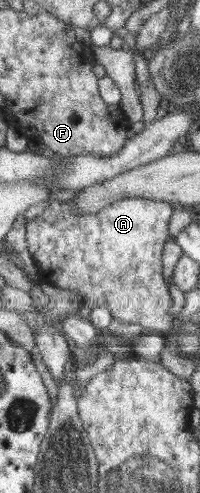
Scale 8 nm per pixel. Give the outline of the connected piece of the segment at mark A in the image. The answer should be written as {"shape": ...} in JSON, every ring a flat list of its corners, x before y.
{"shape":[[132,198,106,206,100,212,78,214,73,199,63,202,50,200,41,213,26,224,28,250,38,268,38,283,54,283,63,289,72,289,84,295,89,308,104,306,114,318,122,318,124,324,134,323,146,332,170,335,176,327,176,319,168,313,172,296,162,274,162,252,170,237,170,218,177,208,172,202]]}

